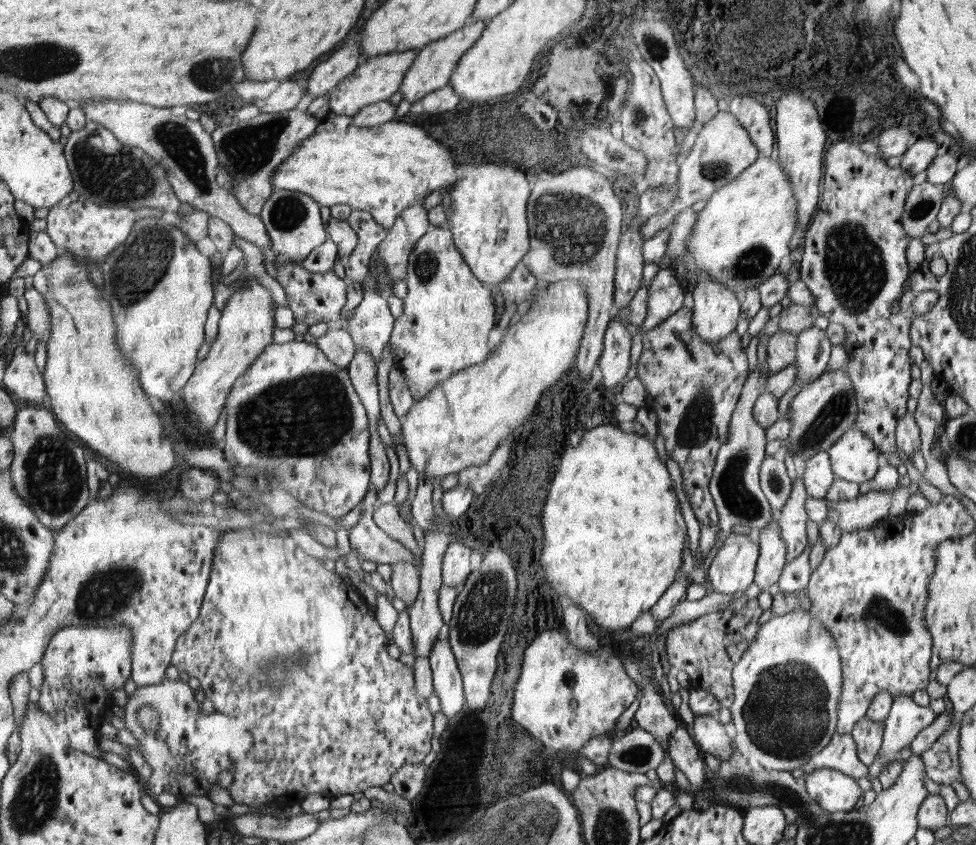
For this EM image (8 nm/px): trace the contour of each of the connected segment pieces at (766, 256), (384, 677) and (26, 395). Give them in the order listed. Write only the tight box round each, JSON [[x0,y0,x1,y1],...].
[[686,156,798,294],[172,534,434,810],[3,341,47,406]]

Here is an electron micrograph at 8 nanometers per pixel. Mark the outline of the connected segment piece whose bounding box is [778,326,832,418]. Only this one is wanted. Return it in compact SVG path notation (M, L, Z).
M817 327L804 329L796 336L796 358L794 366L798 368L796 383L778 401L779 418L786 418L792 400L804 386L818 380L826 371L832 346L825 330Z

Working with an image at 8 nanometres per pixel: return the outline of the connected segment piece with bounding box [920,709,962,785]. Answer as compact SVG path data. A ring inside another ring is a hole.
M954 712L952 727L948 727L944 734L936 741L930 749L920 754L925 769L926 778L938 782L940 785L950 785L952 782L960 782L960 715Z

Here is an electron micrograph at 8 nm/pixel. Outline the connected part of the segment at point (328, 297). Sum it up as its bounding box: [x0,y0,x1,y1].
[276,262,350,326]

